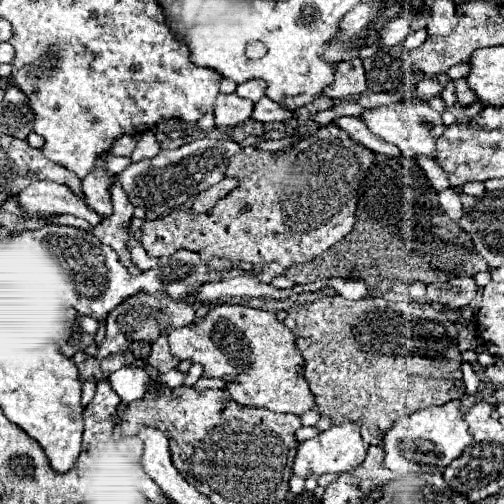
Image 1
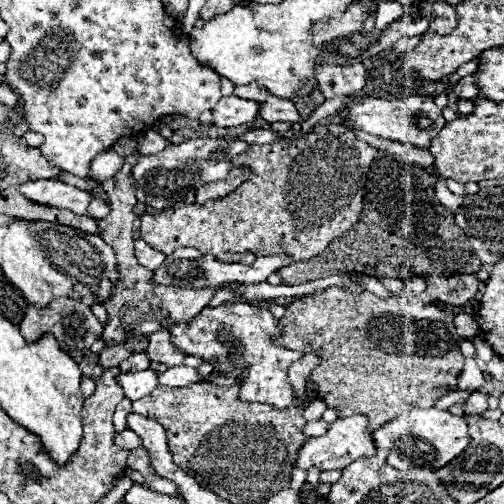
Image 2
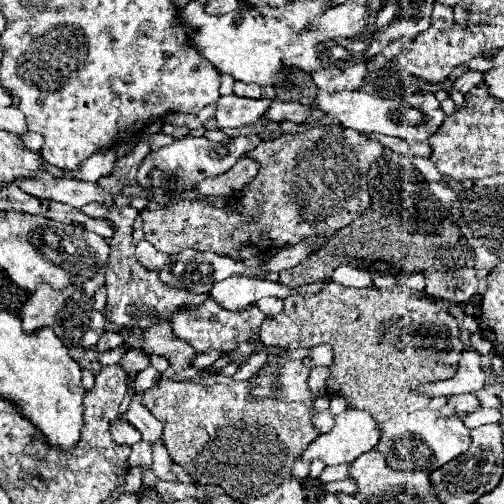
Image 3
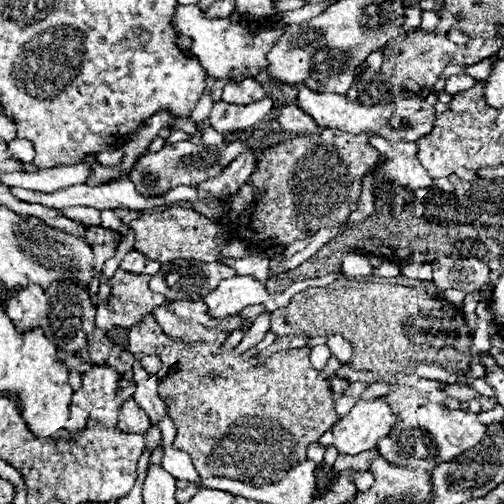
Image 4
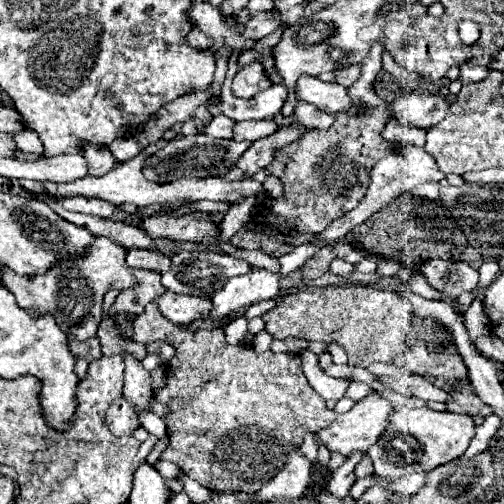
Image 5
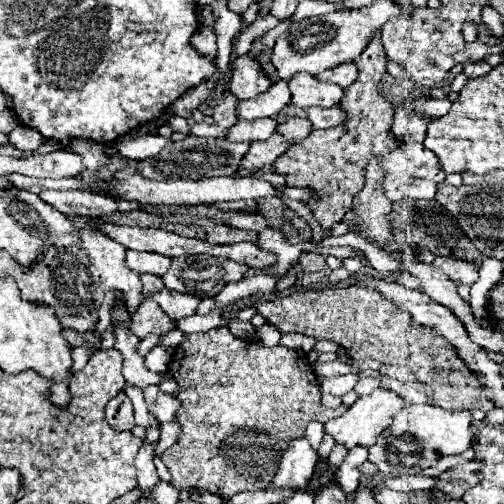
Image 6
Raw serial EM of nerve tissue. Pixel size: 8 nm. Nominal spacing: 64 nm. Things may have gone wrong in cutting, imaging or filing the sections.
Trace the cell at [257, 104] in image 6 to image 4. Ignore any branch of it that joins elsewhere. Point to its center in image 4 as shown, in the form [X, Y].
[225, 116]

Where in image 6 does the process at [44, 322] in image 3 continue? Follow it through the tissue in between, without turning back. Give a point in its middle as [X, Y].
[73, 281]

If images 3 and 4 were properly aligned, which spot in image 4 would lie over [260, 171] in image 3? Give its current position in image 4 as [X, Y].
[250, 177]

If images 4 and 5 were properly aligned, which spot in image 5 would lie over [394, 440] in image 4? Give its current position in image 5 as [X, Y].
[384, 446]

